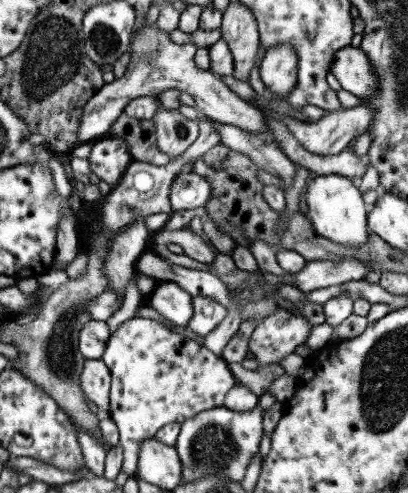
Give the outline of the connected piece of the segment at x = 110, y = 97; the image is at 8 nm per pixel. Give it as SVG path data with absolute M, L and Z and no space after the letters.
M144 18L141 27L133 36L129 64L123 76L104 84L85 102L81 118L79 118L81 122L77 130L78 144L91 143L106 136L109 127L113 126L120 117L122 109L129 100L139 96L157 96L166 89L177 89L177 91L185 92L187 96L191 95L195 102L194 108L205 119L237 126L237 129L249 135L265 133L265 137L269 135L273 143L276 143L273 132L265 124L264 113L261 110L239 98L219 79L215 79L211 72L199 70L194 66L193 56L196 50L193 43L173 43L169 33L161 31L155 22L147 25Z

